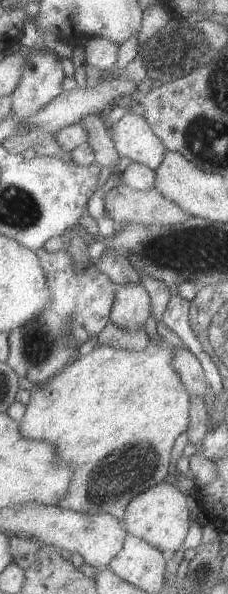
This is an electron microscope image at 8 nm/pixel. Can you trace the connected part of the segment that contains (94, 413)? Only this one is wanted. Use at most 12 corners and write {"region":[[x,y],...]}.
{"region":[[97,346],[23,434],[77,464],[61,508],[125,521],[191,426],[175,350]]}

